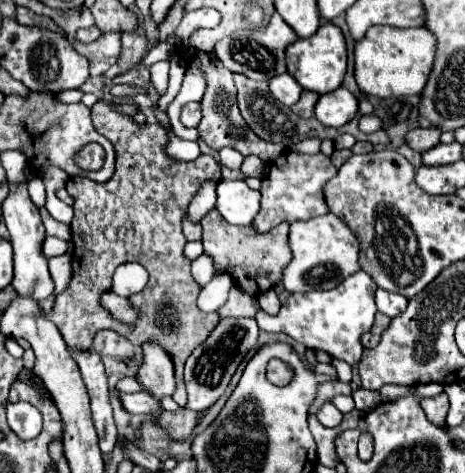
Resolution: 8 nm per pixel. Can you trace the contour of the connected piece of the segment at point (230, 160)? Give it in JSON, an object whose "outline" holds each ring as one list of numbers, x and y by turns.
{"outline":[[229,147,221,149,221,151,219,151,219,155,221,155,221,163,223,163,223,165,227,165,229,169,239,169,239,167,241,167,241,163,243,163,243,159,245,159,239,151,229,149]]}

